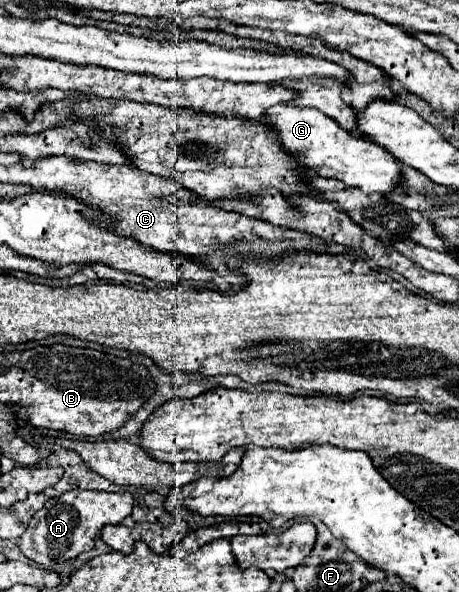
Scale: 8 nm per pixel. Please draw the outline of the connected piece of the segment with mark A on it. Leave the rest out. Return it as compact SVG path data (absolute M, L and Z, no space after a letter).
M71 489L61 497L49 499L29 521L27 531L19 539L19 551L31 561L51 567L55 563L69 561L85 551L93 549L95 535L109 523L121 523L131 515L131 493L107 493L107 491L81 491Z

